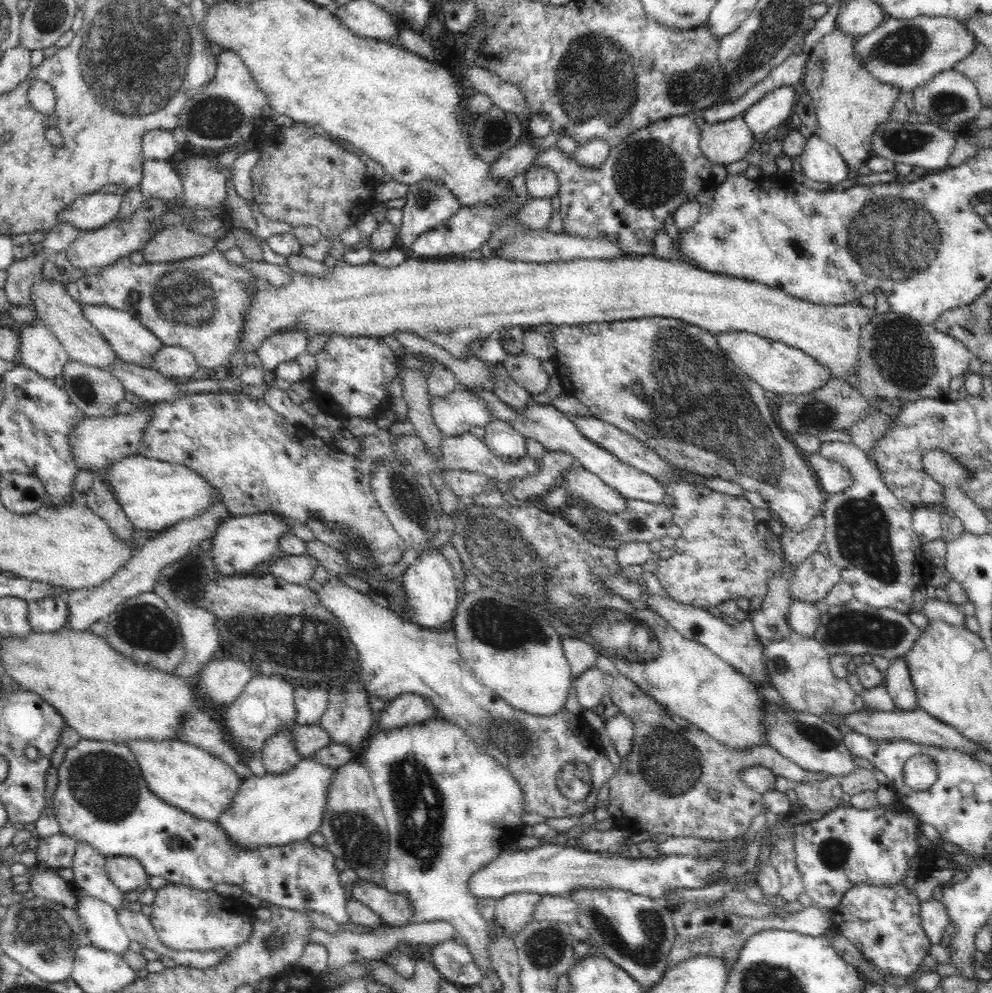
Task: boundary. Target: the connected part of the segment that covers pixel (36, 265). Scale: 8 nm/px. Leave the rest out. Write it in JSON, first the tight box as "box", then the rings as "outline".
{"box":[3,254,46,308],"outline":[[[32,254],[25,260],[15,261],[6,269],[7,279],[3,290],[11,305],[32,308],[31,286],[40,277],[42,265],[46,264],[44,254]]]}

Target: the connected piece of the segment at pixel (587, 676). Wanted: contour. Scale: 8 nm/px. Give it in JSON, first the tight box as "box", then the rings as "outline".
{"box":[573,666,607,709],"outline":[[[596,666],[586,670],[573,680],[576,696],[584,709],[593,709],[602,703],[602,696],[607,692],[603,672]]]}

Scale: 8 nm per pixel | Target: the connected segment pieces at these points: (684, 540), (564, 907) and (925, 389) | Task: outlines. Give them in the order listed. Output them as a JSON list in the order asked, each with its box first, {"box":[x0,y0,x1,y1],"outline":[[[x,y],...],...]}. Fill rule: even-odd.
[{"box":[656,482,786,609],"outline":[[[672,482],[666,486],[662,504],[674,517],[674,525],[682,529],[682,535],[675,540],[671,557],[656,562],[656,583],[662,585],[674,601],[698,609],[717,607],[727,600],[764,599],[768,594],[766,581],[786,566],[781,536],[774,534],[767,523],[756,520],[754,506],[742,496],[720,494],[708,486],[688,482]]]},{"box":[531,894,579,924],"outline":[[[558,894],[542,895],[540,902],[534,907],[531,920],[534,922],[552,921],[579,924],[574,902],[568,896]]]},{"box":[859,310,973,415],"outline":[[[892,310],[882,314],[875,314],[860,331],[859,334],[859,392],[879,411],[888,415],[895,415],[897,410],[908,401],[921,398],[936,398],[948,400],[955,394],[955,386],[969,372],[968,365],[973,357],[963,342],[949,334],[944,334],[934,325],[925,325],[906,315]]]}]

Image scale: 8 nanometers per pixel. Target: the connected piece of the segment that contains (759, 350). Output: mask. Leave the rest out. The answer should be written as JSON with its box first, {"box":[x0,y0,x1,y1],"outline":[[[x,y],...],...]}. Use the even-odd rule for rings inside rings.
{"box":[714,332,832,396],"outline":[[[720,332],[714,334],[714,337],[716,337],[718,346],[727,354],[734,365],[742,369],[742,372],[748,374],[748,376],[754,379],[764,390],[770,390],[770,392],[773,392],[775,395],[786,395],[789,393],[793,396],[810,394],[810,392],[814,392],[816,388],[822,388],[832,377],[830,369],[818,362],[818,359],[814,359],[804,353],[804,351],[788,346],[782,341],[773,341],[769,338],[762,338],[757,334],[747,332]]]}

